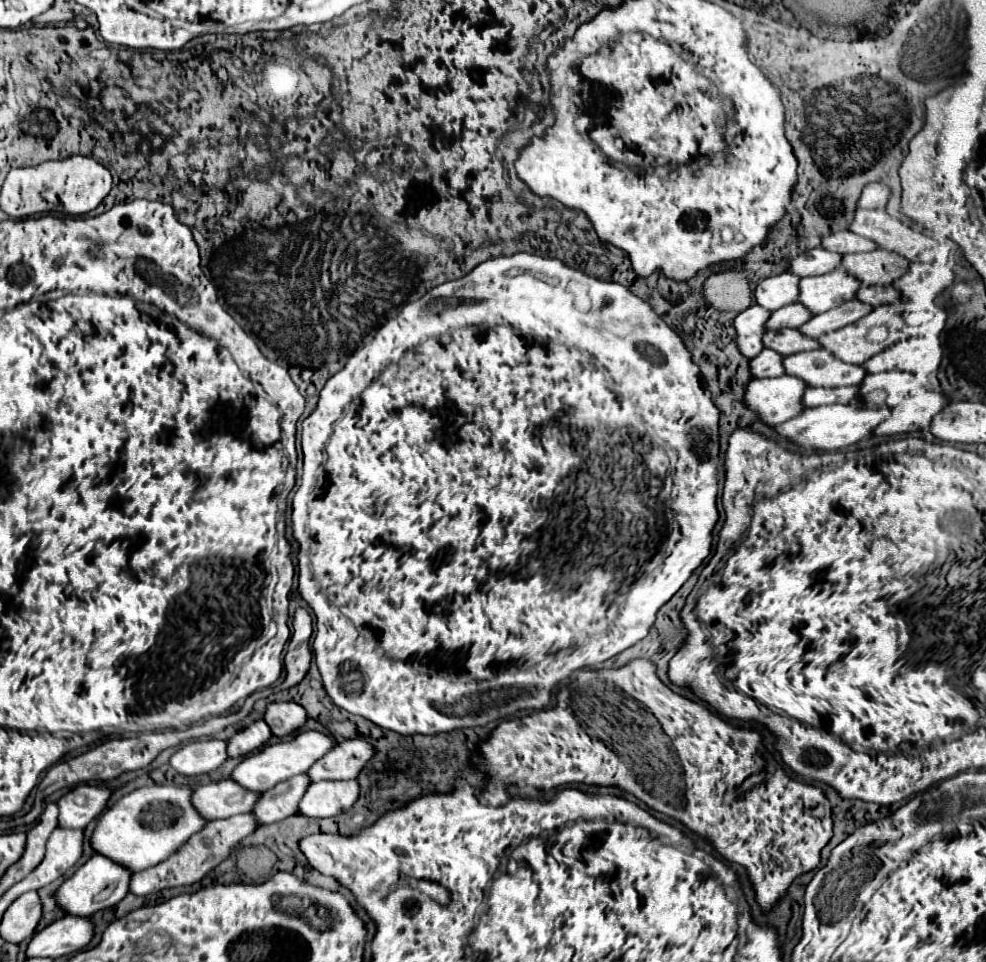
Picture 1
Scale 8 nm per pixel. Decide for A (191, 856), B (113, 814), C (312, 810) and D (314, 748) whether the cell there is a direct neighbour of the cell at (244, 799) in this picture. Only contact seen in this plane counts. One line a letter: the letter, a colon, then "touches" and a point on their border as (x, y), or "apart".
A: touches (229, 817)
B: touches (195, 807)
C: apart
D: touches (243, 787)

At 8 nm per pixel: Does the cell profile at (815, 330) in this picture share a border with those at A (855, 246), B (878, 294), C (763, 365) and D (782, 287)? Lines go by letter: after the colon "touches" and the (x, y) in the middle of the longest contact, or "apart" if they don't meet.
A: apart
B: touches (864, 302)
C: apart
D: apart

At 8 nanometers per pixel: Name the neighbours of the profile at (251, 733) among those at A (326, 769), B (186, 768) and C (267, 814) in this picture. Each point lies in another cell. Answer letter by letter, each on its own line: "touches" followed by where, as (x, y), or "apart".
A: apart
B: touches (226, 750)
C: apart

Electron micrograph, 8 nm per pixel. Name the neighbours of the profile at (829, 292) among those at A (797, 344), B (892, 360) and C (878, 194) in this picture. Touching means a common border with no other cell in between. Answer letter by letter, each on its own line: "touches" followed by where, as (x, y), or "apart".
A: apart
B: apart
C: apart

